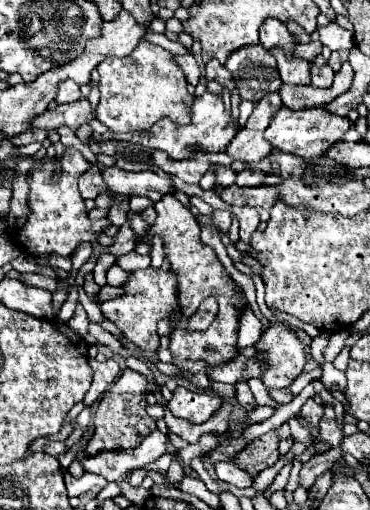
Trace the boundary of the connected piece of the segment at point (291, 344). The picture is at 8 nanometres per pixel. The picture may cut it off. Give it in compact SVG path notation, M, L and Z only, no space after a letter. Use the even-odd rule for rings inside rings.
M269 326L269 328L261 334L259 342L257 342L253 348L257 350L257 354L255 354L253 358L255 358L257 362L265 364L261 380L263 380L263 384L265 384L267 388L287 388L287 386L303 372L303 366L305 366L305 362L307 362L305 344L297 338L295 332L291 332L291 330L285 328L285 326Z

